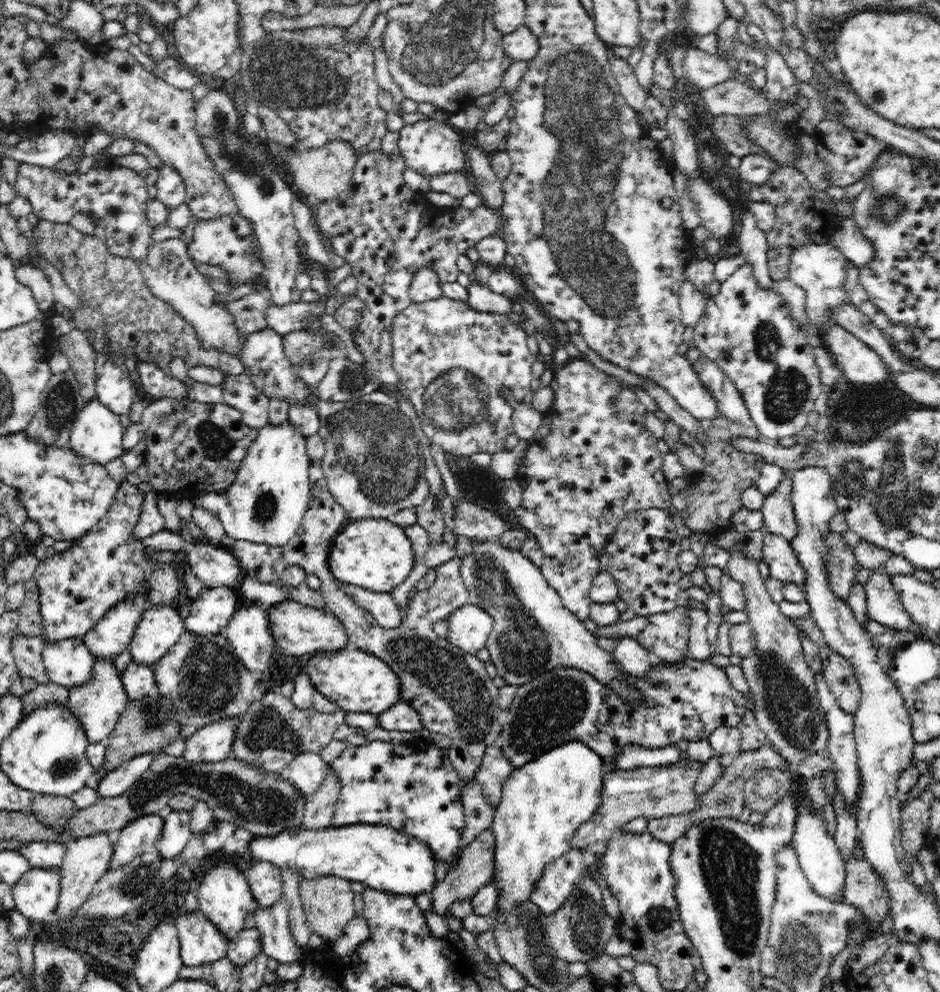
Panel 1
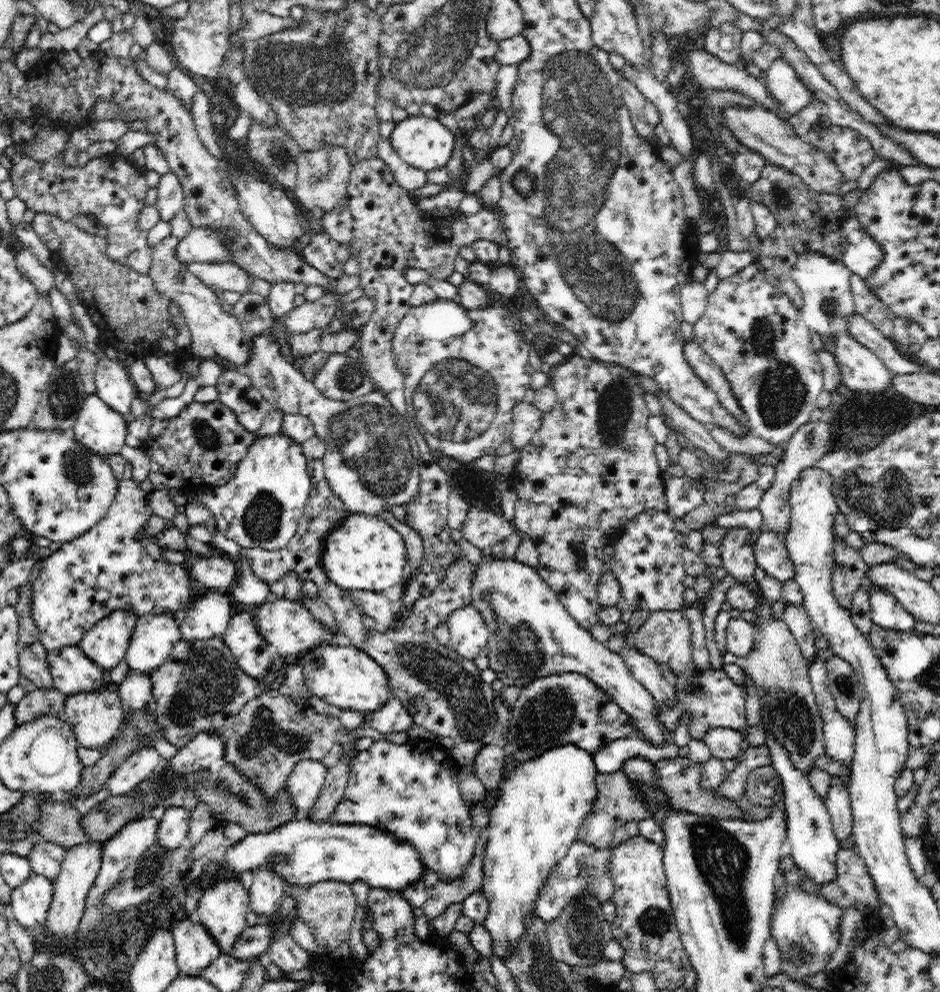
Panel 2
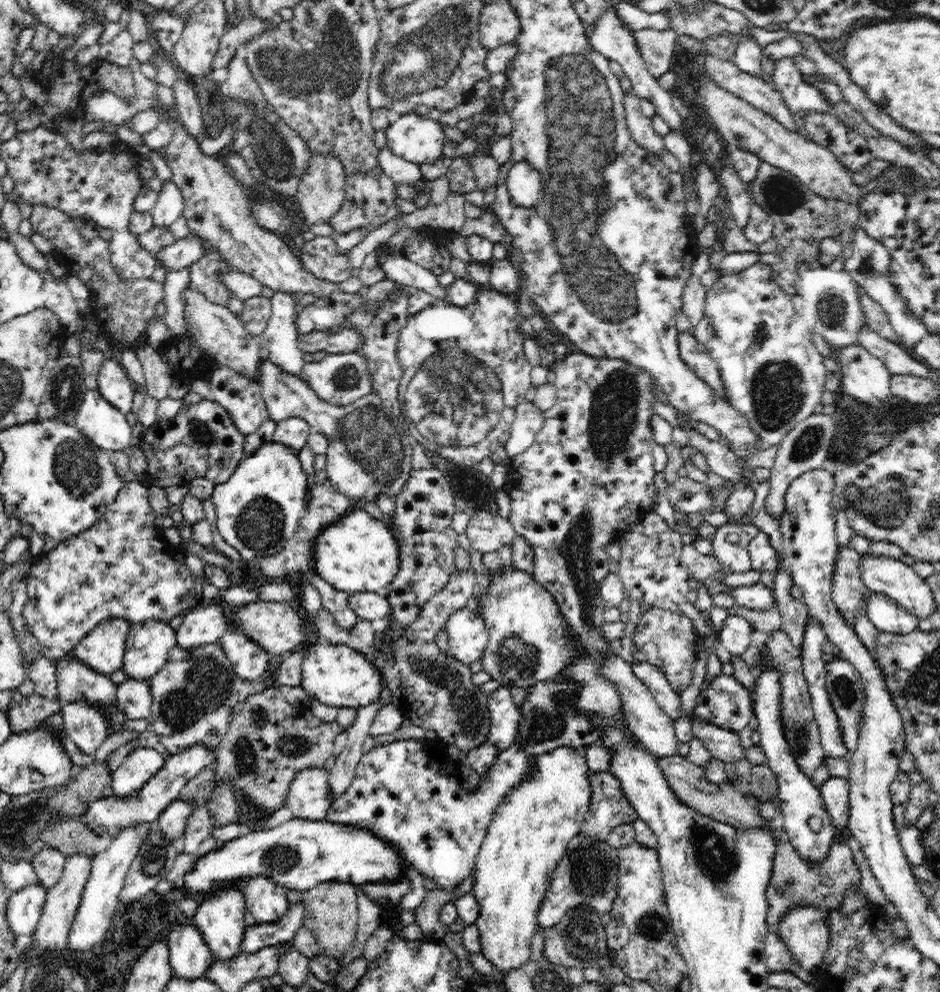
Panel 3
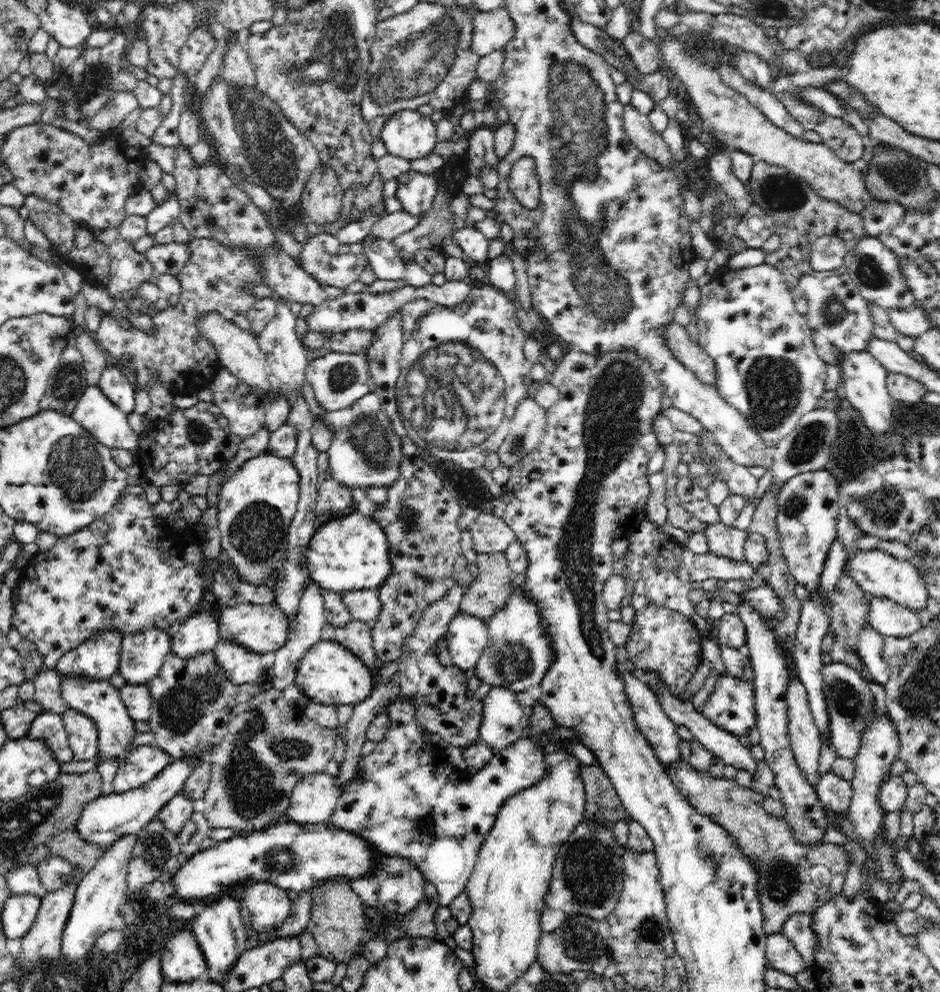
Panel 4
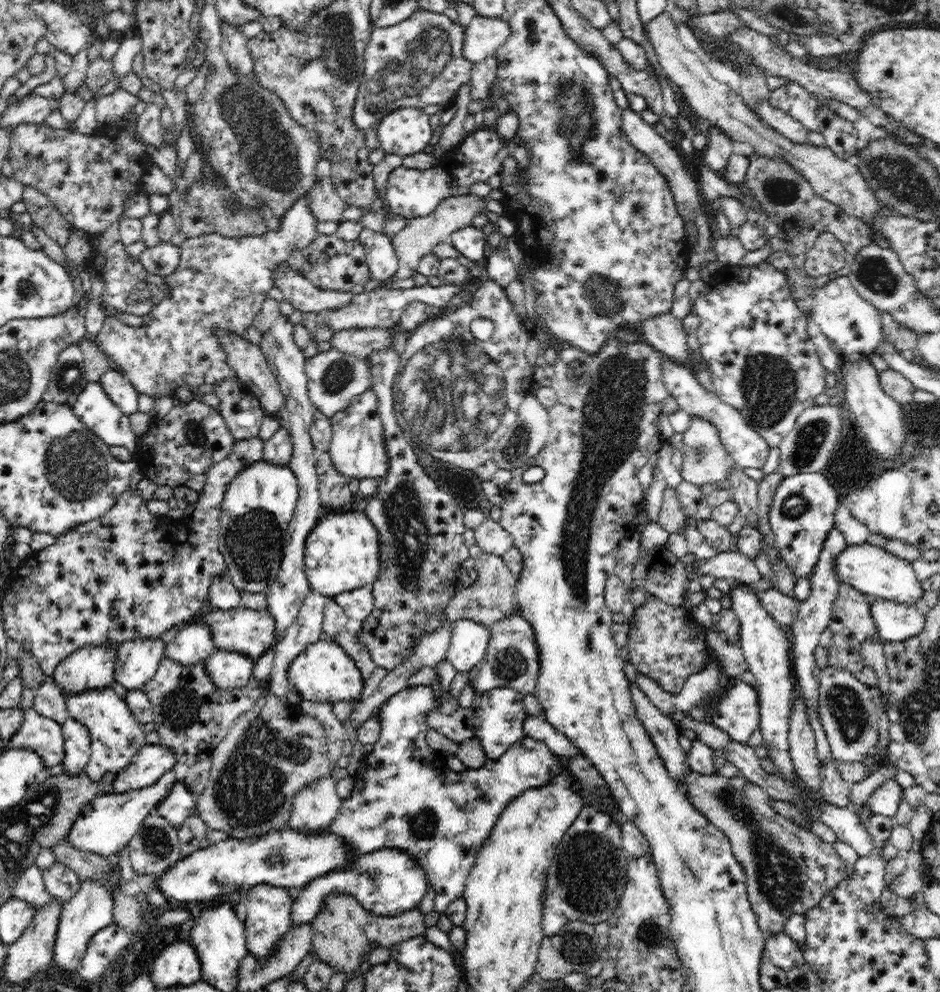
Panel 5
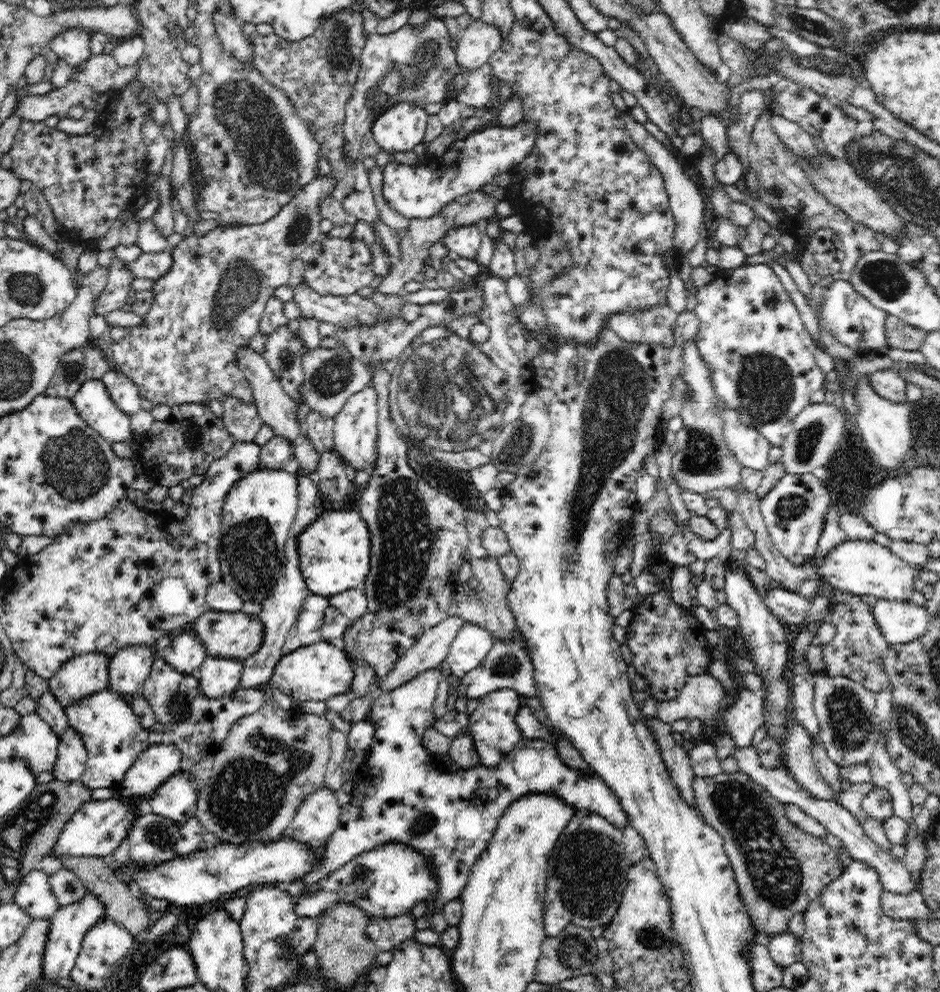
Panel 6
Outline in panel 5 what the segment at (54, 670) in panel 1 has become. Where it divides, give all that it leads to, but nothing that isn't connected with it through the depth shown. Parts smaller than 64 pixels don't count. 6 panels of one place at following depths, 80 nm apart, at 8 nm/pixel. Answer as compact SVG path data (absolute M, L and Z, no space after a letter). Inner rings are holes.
M111 686L74 694L65 698L65 702L68 715L84 725L90 735L90 758L82 772L90 777L90 781L100 784L106 774L116 776L132 762L134 755L147 745L147 734L142 731L141 724L132 715L125 700L120 698Z

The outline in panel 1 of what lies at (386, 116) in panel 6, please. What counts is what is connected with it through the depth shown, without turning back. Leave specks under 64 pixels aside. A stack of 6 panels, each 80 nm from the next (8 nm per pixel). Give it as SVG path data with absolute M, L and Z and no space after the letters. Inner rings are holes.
M433 119L406 124L399 131L397 153L406 166L422 172L429 177L448 171L467 172L466 146L461 142L458 132L451 126Z

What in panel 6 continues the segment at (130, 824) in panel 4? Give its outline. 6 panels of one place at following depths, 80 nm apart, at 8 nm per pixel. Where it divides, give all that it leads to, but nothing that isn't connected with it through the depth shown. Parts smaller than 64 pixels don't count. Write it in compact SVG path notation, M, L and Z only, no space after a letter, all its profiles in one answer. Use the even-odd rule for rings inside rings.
M118 795L108 800L85 802L64 824L64 828L60 830L59 838L48 852L48 856L59 859L62 857L107 856L112 850L120 846L126 836L129 836L130 824L136 818L134 815L136 806L138 802L142 803L145 800L145 796L122 797Z

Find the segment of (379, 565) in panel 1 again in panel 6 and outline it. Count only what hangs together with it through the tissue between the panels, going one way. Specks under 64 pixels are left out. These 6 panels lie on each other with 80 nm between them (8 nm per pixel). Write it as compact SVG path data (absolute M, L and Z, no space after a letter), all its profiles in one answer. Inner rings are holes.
M328 506L302 528L296 538L300 571L308 591L330 597L362 586L370 567L370 531L360 513Z

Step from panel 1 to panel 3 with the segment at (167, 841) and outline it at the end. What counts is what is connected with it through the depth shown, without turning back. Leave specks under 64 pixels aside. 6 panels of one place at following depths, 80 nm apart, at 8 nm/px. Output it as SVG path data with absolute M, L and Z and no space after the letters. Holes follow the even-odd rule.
M176 798L162 811L162 814L156 820L155 826L166 836L166 839L174 842L183 836L192 813L191 803Z

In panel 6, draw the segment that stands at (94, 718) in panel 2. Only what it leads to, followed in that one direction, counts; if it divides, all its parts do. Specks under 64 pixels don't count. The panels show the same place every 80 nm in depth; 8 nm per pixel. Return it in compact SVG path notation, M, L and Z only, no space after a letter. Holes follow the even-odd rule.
M69 726L58 745L58 756L52 768L54 781L64 783L80 781L87 758L88 753L82 737Z

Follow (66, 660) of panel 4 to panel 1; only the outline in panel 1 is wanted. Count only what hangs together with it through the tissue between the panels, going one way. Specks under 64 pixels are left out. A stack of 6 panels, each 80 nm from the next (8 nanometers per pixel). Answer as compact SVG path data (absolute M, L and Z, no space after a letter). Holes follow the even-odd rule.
M141 594L116 604L81 641L95 659L113 662L129 647L148 606L147 598Z

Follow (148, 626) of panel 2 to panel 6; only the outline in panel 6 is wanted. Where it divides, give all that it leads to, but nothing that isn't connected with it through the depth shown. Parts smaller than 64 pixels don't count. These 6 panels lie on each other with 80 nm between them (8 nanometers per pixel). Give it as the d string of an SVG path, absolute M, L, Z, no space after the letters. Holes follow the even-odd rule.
M150 646L117 650L108 662L108 689L120 696L140 695L154 659L154 647Z

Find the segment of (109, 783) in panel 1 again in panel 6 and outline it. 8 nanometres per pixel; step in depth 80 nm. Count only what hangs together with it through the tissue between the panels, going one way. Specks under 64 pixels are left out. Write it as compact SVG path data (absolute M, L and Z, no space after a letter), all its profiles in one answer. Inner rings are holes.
M168 739L156 745L150 745L134 761L125 774L119 795L138 797L150 795L166 778L181 768L183 754L177 744Z

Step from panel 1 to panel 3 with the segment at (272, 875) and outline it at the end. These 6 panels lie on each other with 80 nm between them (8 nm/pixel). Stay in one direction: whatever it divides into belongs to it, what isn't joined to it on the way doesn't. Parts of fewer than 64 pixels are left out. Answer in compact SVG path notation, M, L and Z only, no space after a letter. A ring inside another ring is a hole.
M262 876L249 879L243 895L246 909L251 912L258 925L280 920L290 905L287 899L288 890Z

